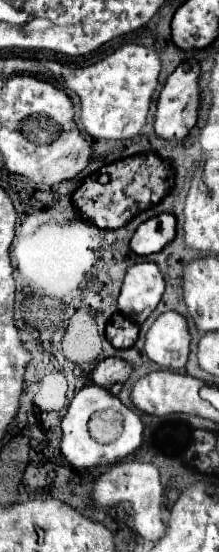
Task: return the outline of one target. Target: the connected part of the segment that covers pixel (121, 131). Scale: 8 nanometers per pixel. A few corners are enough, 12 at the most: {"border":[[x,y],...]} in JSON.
{"border":[[125,44],[87,68],[47,62],[93,140],[147,120],[161,62]]}

